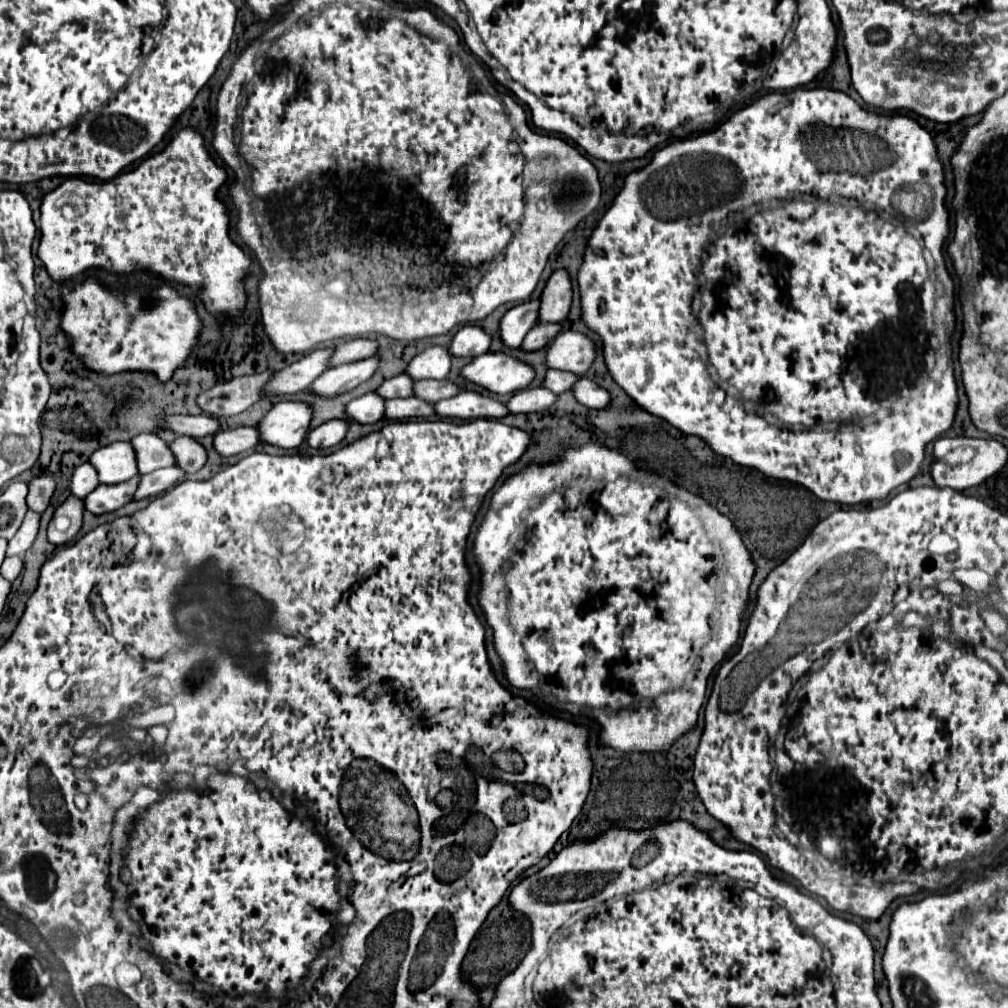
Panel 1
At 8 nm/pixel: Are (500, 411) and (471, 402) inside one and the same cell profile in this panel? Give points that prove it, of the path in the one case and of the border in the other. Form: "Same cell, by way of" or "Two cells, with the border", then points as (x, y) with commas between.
Same cell, by way of (486, 404)

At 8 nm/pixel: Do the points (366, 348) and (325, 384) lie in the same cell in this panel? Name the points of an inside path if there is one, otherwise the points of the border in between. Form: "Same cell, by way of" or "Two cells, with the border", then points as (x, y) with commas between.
Two cells, with the border (329, 368), (339, 367), (348, 363), (362, 362), (362, 359), (368, 359), (368, 357), (373, 357), (376, 354)

